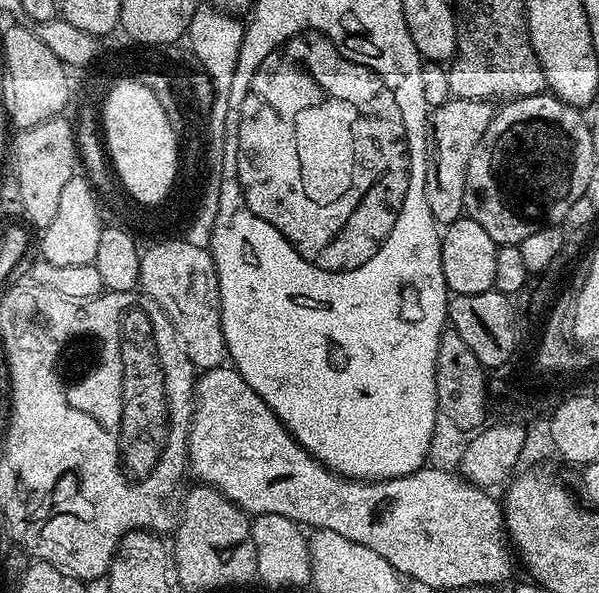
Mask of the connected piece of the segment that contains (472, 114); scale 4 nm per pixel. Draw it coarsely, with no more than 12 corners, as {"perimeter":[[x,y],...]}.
{"perimeter":[[449,97],[431,111],[426,204],[464,214],[466,168],[494,110]]}

